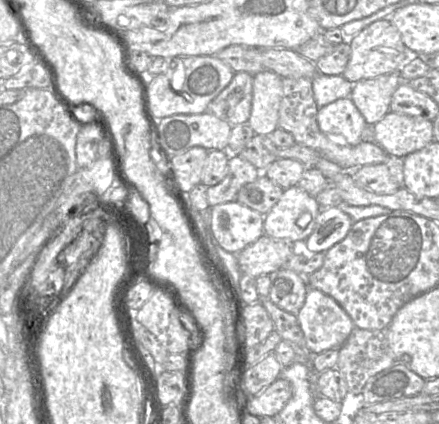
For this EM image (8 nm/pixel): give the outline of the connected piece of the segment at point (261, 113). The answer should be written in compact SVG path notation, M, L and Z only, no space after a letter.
M271 70L253 75L253 95L248 124L255 134L269 135L278 127L282 78Z

